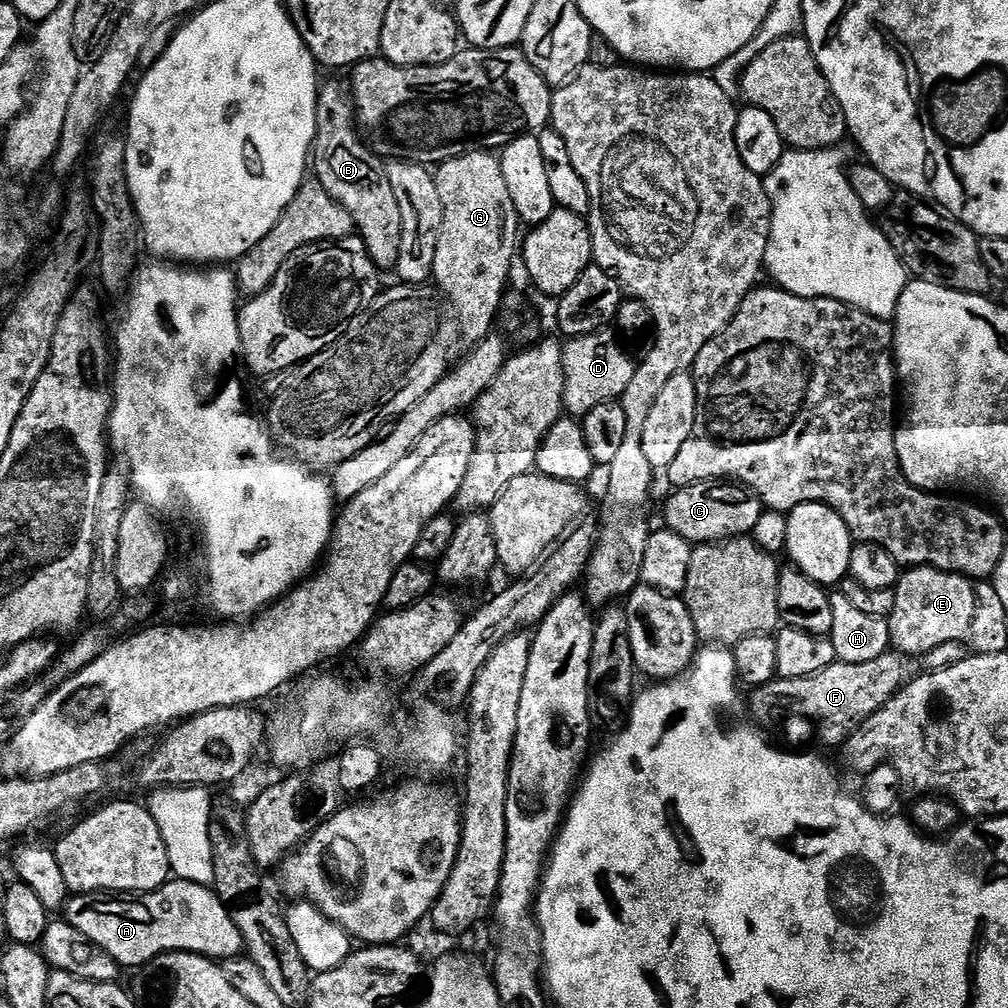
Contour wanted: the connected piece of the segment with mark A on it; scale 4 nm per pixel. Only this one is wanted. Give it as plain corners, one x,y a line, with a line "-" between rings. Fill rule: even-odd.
175,878
153,892
73,895
66,905
66,919
74,930
82,930
90,942
102,946
102,950
106,950
124,970
143,969
151,960
167,952
191,952
193,956
207,956
215,962
232,960
244,952
242,934
215,891
207,884

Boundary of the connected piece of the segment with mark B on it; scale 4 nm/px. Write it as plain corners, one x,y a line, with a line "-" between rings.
328,80
316,90
316,138
312,141
310,164
314,169
315,179
330,194
330,198
344,207
350,214
355,231
360,241
366,246
368,257
377,269
395,269
398,262
398,250
402,246
402,213
398,211
398,202
394,198
394,189
390,187
390,178
384,173
385,161
377,156
364,143
356,123
356,105
352,103
352,90
347,83
340,80

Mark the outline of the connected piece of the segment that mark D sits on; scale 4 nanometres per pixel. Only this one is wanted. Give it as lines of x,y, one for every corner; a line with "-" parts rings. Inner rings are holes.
612,330
595,332
589,336
573,336
562,347
562,370
564,371
564,412
572,418
582,418
594,410
594,406
602,406
611,400
619,401
626,386
634,378
638,364
624,353
622,345
616,341
617,333

